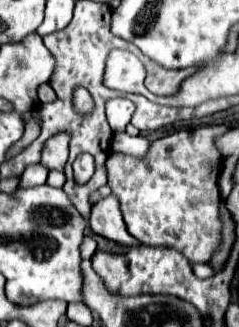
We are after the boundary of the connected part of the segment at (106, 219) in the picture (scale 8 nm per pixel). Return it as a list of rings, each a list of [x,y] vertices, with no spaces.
[[[106,197],[100,199],[94,207],[92,207],[92,215],[90,215],[90,229],[100,235],[106,237],[118,245],[124,247],[138,247],[140,243],[126,231],[122,213],[120,213],[120,203],[116,197]]]

